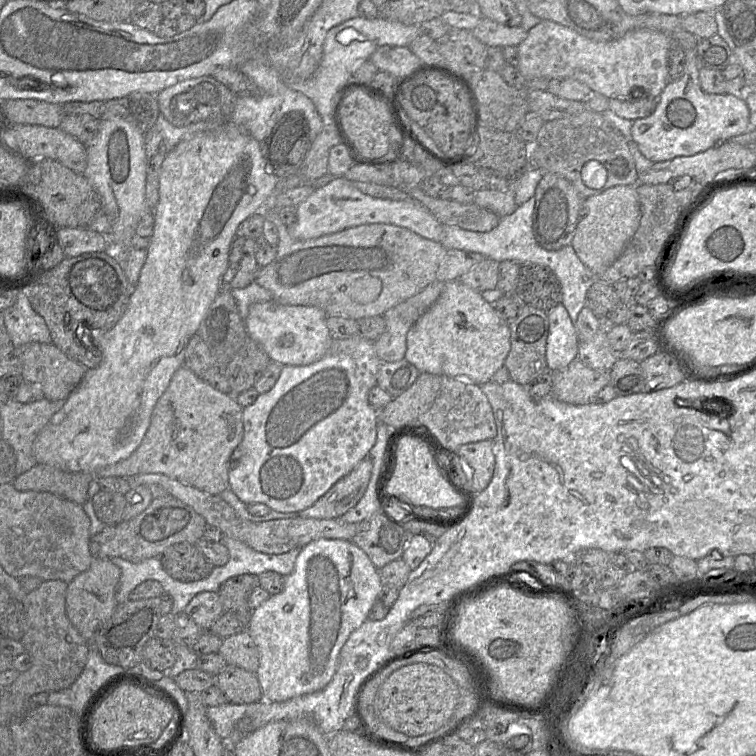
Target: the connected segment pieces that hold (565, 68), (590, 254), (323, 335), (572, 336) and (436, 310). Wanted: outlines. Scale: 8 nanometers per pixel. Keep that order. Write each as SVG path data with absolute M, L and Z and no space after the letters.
M542 20L517 46L516 67L525 81L569 78L584 83L592 93L608 99L636 100L638 98L632 97L632 91L639 92L639 88L645 96L658 99L669 82L668 54L672 47L669 34L651 29L636 29L619 39L598 42L556 22Z
M615 186L585 198L571 245L583 264L597 277L620 256L640 224L636 186Z
M272 300L252 304L244 324L249 339L260 344L272 362L282 366L306 366L320 360L331 346L333 339L326 319L326 313L320 308L282 305Z
M562 303L546 313L549 321L546 348L547 368L549 371L559 371L578 357L577 332Z
M459 280L445 283L436 302L407 333L405 360L420 373L447 376L482 385L504 365L510 350L510 329L481 293Z

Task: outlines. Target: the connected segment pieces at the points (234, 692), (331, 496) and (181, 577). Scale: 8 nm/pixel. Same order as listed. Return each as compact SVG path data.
M227 665L216 677L217 685L227 698L227 703L247 704L264 700L256 673L234 665Z
M370 458L360 460L313 505L298 512L298 517L336 519L353 508L363 497L372 474Z
M187 542L170 546L160 556L160 560L166 573L181 582L202 580L214 568L196 544Z

